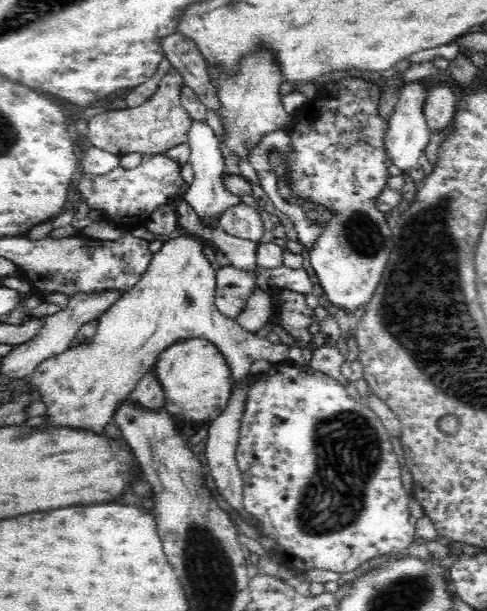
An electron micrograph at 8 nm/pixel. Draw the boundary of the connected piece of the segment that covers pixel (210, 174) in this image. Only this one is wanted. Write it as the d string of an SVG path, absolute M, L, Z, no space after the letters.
M193 121L188 132L187 143L190 148L189 162L193 166L195 175L183 200L192 205L201 222L212 224L212 222L216 222L218 218L221 218L227 208L242 202L242 199L228 191L222 183L222 172L224 172L226 161L224 161L224 153L220 149L219 140L212 128L208 124Z

